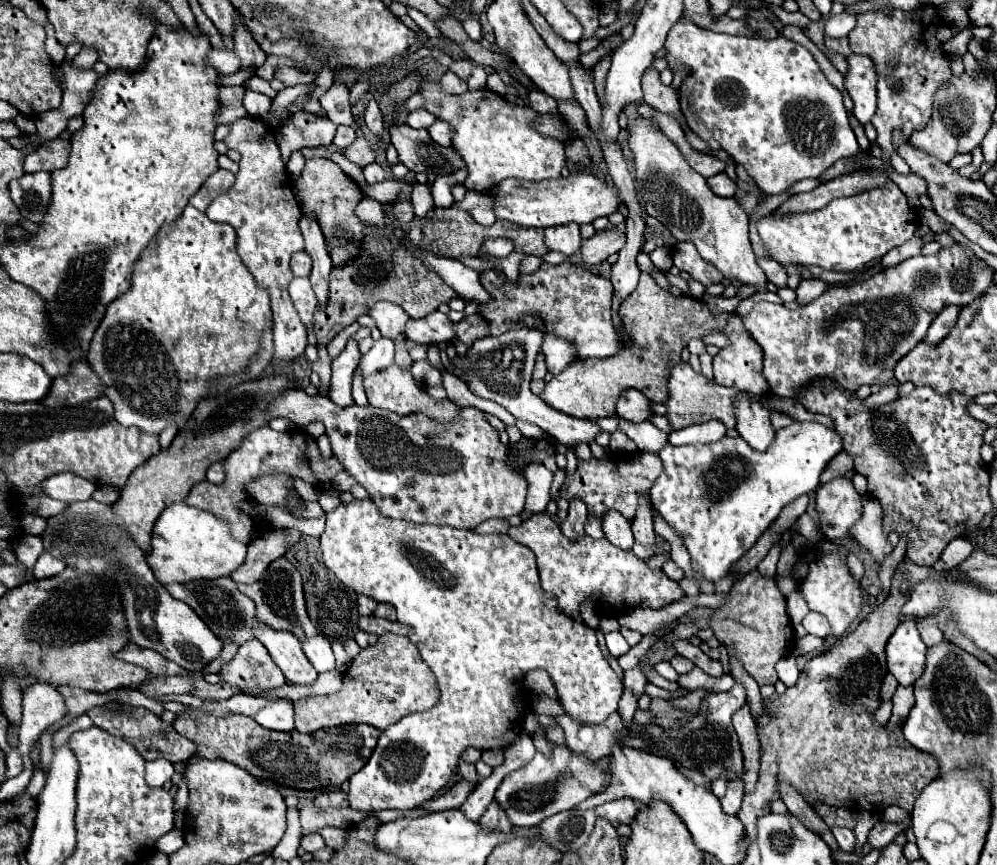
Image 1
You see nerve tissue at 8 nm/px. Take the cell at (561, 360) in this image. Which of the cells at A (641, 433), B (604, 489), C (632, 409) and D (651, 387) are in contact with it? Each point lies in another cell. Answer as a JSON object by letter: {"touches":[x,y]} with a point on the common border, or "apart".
{"A":"apart","B":"apart","C":"apart","D":{"touches":[565,368]}}

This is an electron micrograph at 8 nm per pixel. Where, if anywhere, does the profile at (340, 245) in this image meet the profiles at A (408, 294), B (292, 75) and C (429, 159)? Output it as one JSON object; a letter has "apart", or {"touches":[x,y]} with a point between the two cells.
{"A":{"touches":[359,252]},"B":"apart","C":"apart"}

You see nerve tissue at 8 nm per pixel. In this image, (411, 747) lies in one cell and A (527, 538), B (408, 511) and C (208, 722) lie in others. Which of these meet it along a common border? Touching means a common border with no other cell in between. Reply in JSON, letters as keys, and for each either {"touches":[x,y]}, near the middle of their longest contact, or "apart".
{"A":{"touches":[539,576]},"B":{"touches":[415,522]},"C":{"touches":[370,756]}}

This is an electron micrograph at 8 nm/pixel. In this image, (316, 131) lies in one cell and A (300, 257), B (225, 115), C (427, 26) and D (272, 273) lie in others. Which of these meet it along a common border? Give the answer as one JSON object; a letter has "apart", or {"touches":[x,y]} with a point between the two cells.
{"A":"apart","B":"apart","C":"apart","D":{"touches":[278,147]}}

